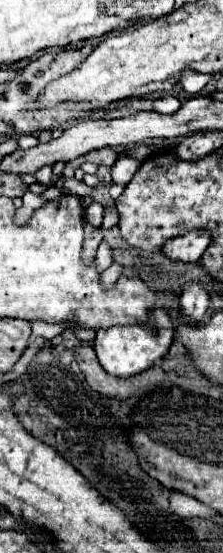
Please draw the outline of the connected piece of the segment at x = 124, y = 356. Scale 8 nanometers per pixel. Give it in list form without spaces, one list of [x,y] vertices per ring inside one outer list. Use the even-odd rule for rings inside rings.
[[[155,307],[151,311],[149,319],[151,321],[147,321],[143,325],[123,325],[123,327],[97,329],[93,347],[95,347],[95,353],[97,353],[101,367],[109,375],[117,375],[117,377],[137,375],[137,373],[149,369],[157,359],[167,355],[169,345],[171,345],[173,335],[175,335],[175,329],[173,329],[173,323],[169,321],[169,315],[165,313],[165,309]]]

